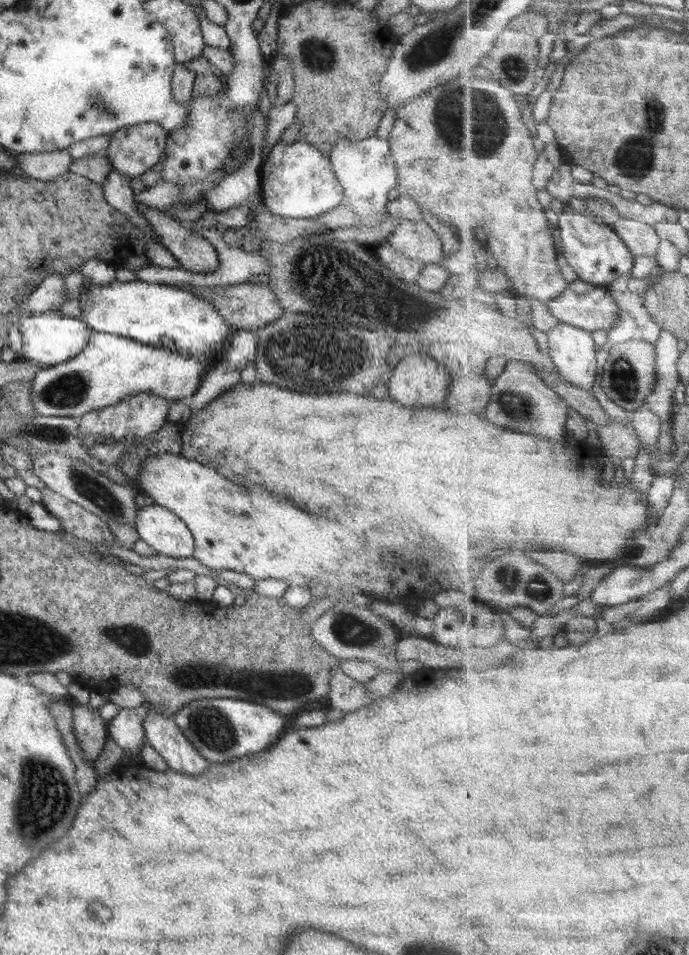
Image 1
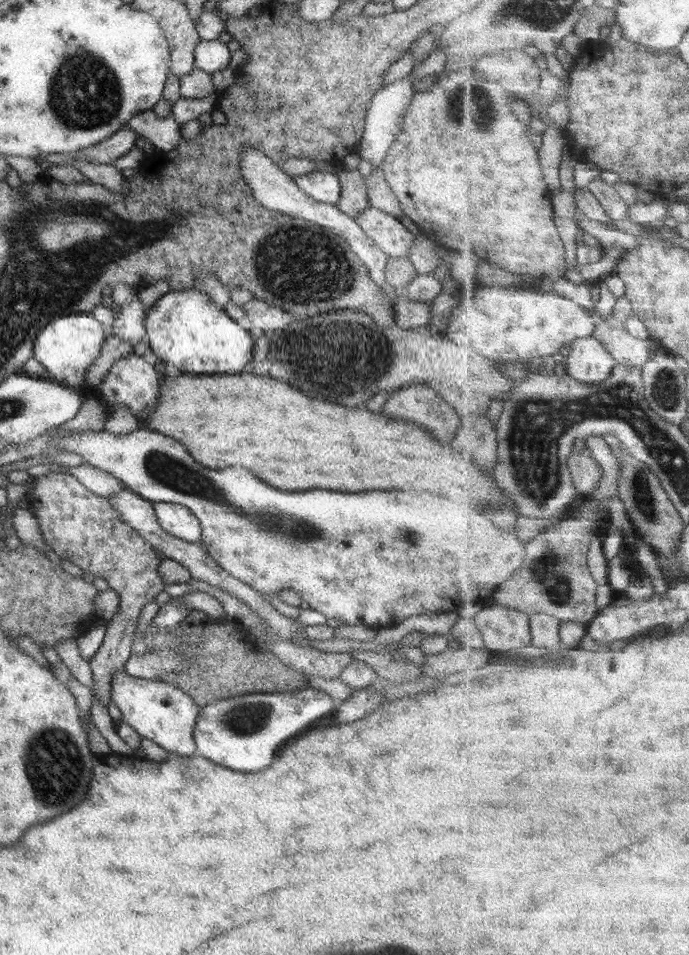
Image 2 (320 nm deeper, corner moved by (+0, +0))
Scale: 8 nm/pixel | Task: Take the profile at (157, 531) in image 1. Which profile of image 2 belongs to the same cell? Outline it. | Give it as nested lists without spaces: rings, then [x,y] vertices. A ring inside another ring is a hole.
[[[151,503],[159,526],[168,535],[188,543],[199,543],[200,522],[181,504]]]

